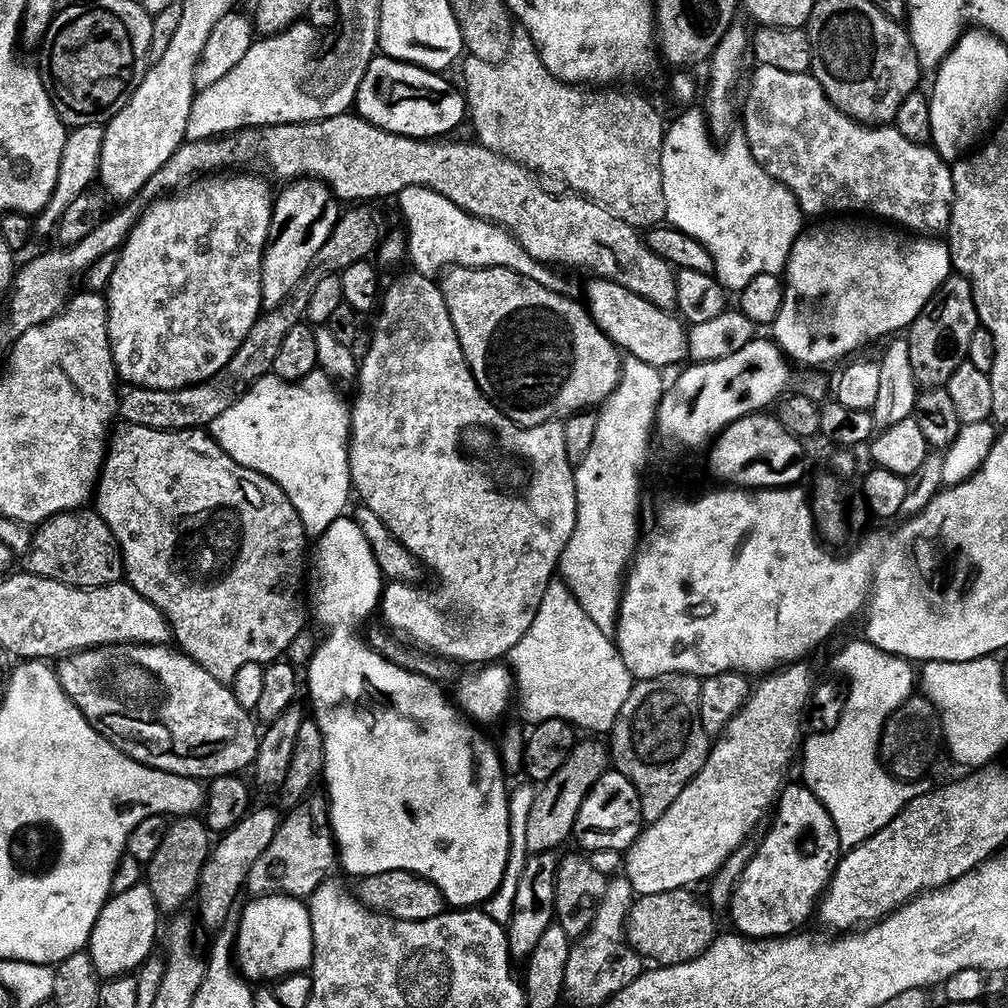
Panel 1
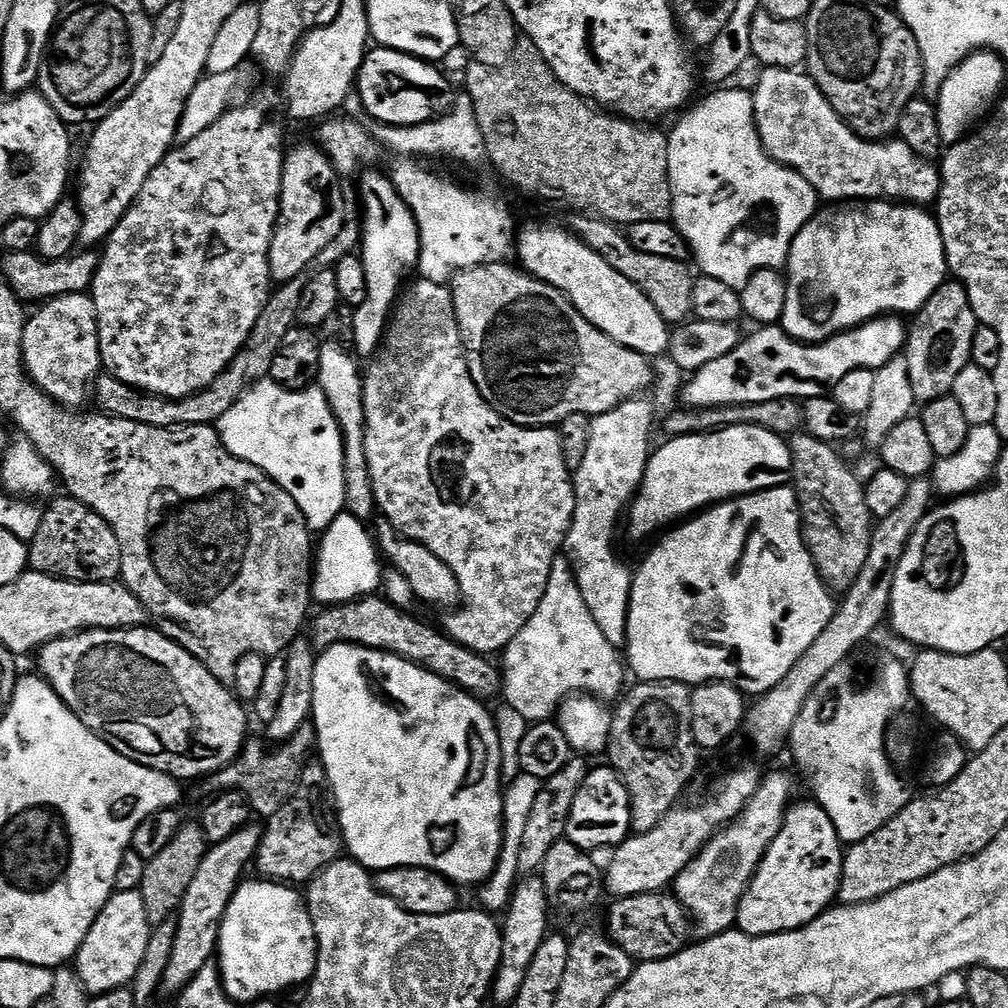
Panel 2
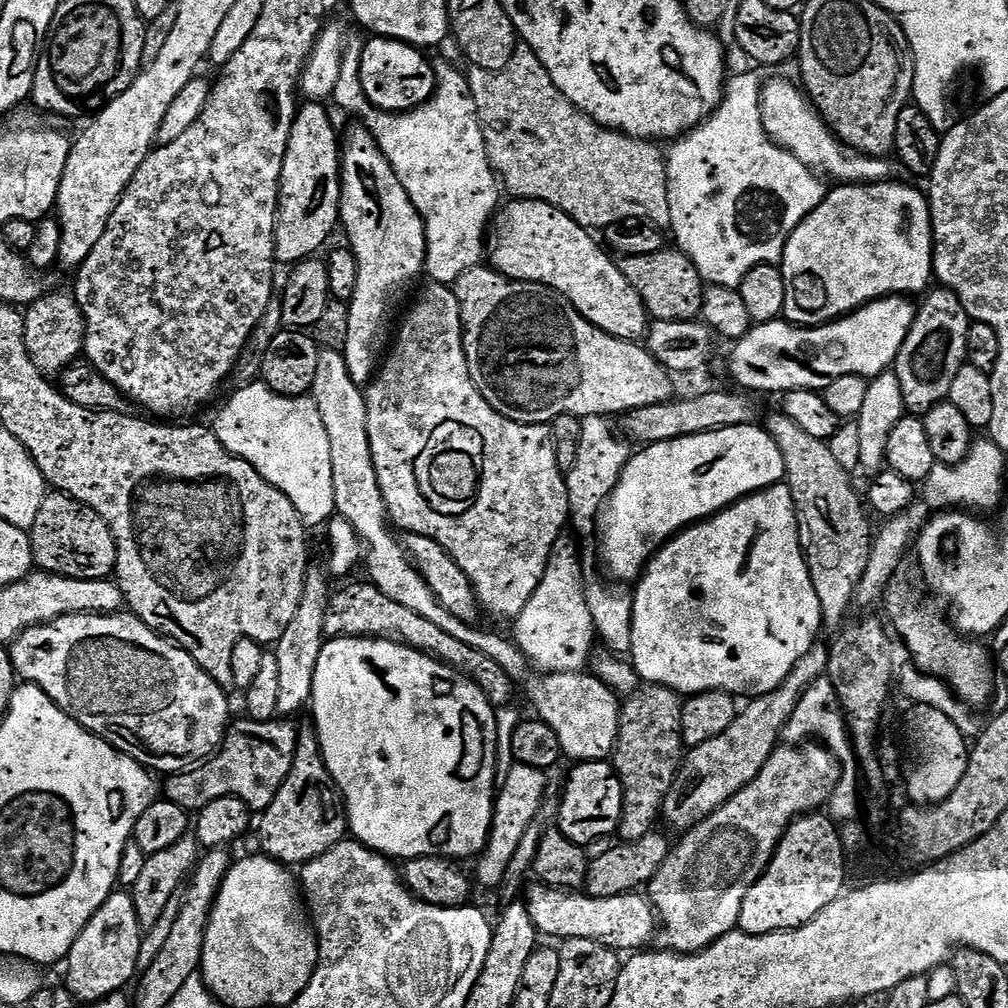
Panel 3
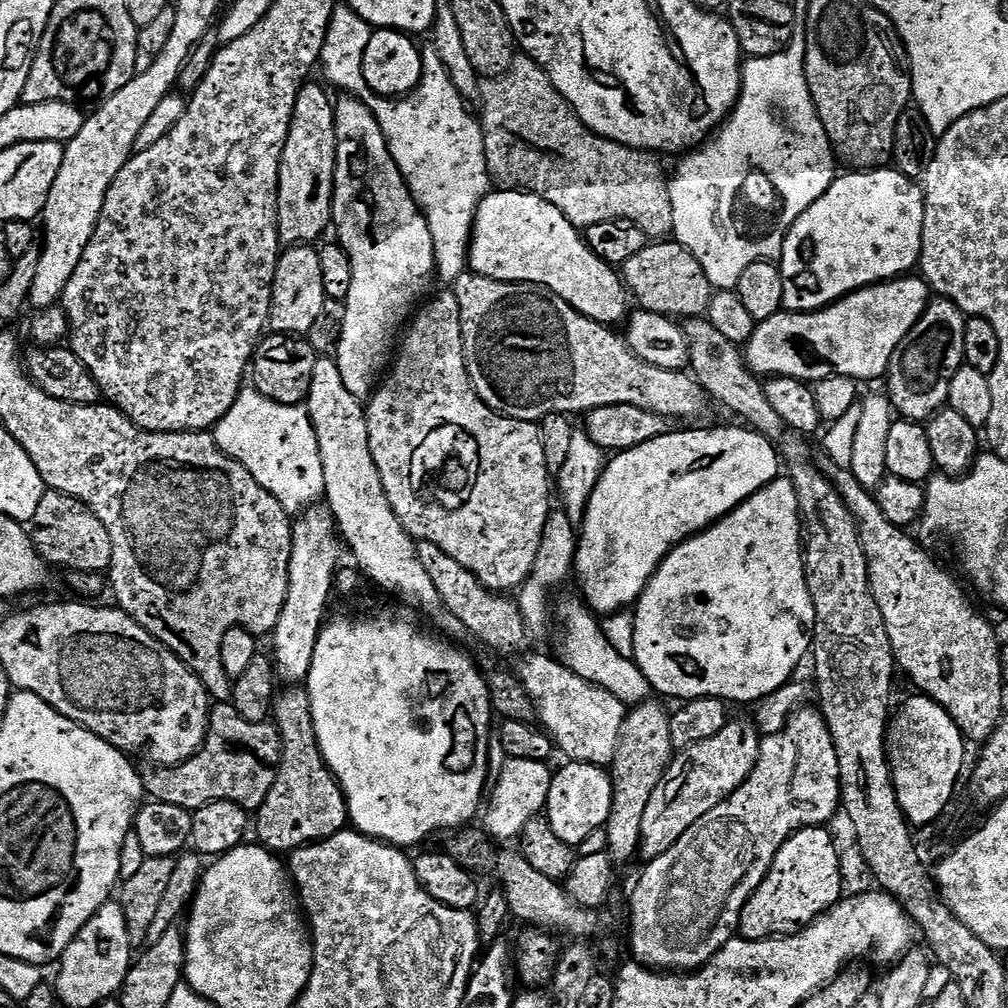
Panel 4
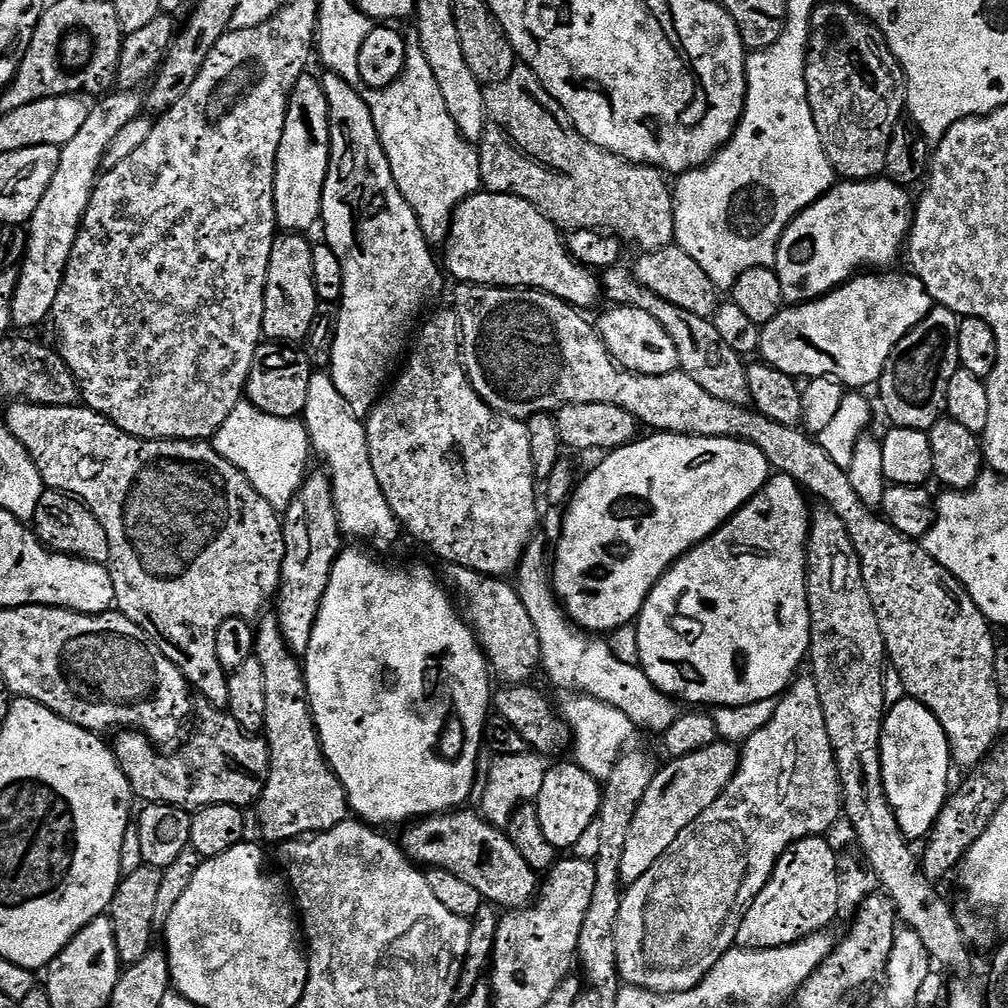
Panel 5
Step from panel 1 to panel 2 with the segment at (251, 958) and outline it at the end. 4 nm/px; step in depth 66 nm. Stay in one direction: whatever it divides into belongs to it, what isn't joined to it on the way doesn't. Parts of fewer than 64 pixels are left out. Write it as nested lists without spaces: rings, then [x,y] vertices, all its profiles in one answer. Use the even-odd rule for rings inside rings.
[[[267,878],[245,879],[236,887],[236,892],[226,906],[226,912],[220,922],[220,940],[218,943],[218,967],[220,980],[224,983],[224,995],[236,1001],[237,1005],[255,1005],[257,1000],[276,998],[287,988],[295,984],[307,985],[316,973],[316,955],[318,942],[314,934],[314,922],[308,913],[303,895],[295,887]]]

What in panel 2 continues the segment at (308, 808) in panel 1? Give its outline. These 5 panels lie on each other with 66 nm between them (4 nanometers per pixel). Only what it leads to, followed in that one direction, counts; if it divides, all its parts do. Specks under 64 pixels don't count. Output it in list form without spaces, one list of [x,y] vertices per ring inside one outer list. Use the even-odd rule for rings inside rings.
[[[305,763],[291,798],[275,814],[267,817],[263,825],[255,867],[260,867],[261,877],[289,886],[304,886],[327,864],[333,864],[341,856],[342,837],[330,795],[328,775],[323,764]]]

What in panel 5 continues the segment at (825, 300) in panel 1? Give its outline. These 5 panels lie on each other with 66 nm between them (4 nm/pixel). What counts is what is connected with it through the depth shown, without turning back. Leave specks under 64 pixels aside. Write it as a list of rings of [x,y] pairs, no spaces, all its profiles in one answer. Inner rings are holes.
[[[877,178],[875,180],[844,180],[843,182],[833,183],[830,191],[824,193],[819,200],[811,204],[809,208],[797,214],[792,221],[788,223],[788,228],[782,234],[780,245],[776,251],[775,269],[778,278],[782,282],[782,294],[784,295],[785,305],[795,305],[806,303],[808,300],[818,299],[820,296],[826,296],[829,292],[833,292],[841,284],[851,280],[857,275],[858,270],[884,270],[896,260],[896,255],[901,255],[902,249],[905,247],[908,234],[912,231],[912,218],[914,215],[914,200],[908,197],[909,189],[903,184],[896,184],[887,178]]]

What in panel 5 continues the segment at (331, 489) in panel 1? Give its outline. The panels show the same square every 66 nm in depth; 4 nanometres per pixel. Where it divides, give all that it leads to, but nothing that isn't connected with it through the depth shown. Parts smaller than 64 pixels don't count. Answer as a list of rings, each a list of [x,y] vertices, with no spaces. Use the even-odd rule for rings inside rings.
[[[241,402],[234,406],[234,410],[230,410],[230,418],[226,418],[216,432],[214,447],[218,454],[222,454],[222,458],[242,470],[254,490],[258,490],[258,494],[262,494],[262,498],[266,498],[266,502],[270,502],[270,506],[274,506],[281,514],[288,511],[309,471],[310,441],[303,419],[280,418],[247,402]]]

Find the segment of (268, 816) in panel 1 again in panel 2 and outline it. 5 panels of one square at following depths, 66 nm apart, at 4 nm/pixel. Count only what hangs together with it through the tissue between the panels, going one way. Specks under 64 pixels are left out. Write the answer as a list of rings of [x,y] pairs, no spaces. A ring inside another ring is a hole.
[[[250,822],[242,830],[230,834],[222,842],[211,845],[208,853],[202,858],[194,879],[180,903],[180,911],[176,920],[176,937],[170,960],[166,962],[165,973],[162,974],[161,993],[175,997],[184,991],[190,981],[198,974],[198,970],[205,968],[217,955],[220,940],[220,922],[230,904],[230,898],[236,892],[236,887],[246,876],[244,871],[256,859],[256,852],[260,848],[262,835],[261,825]]]

